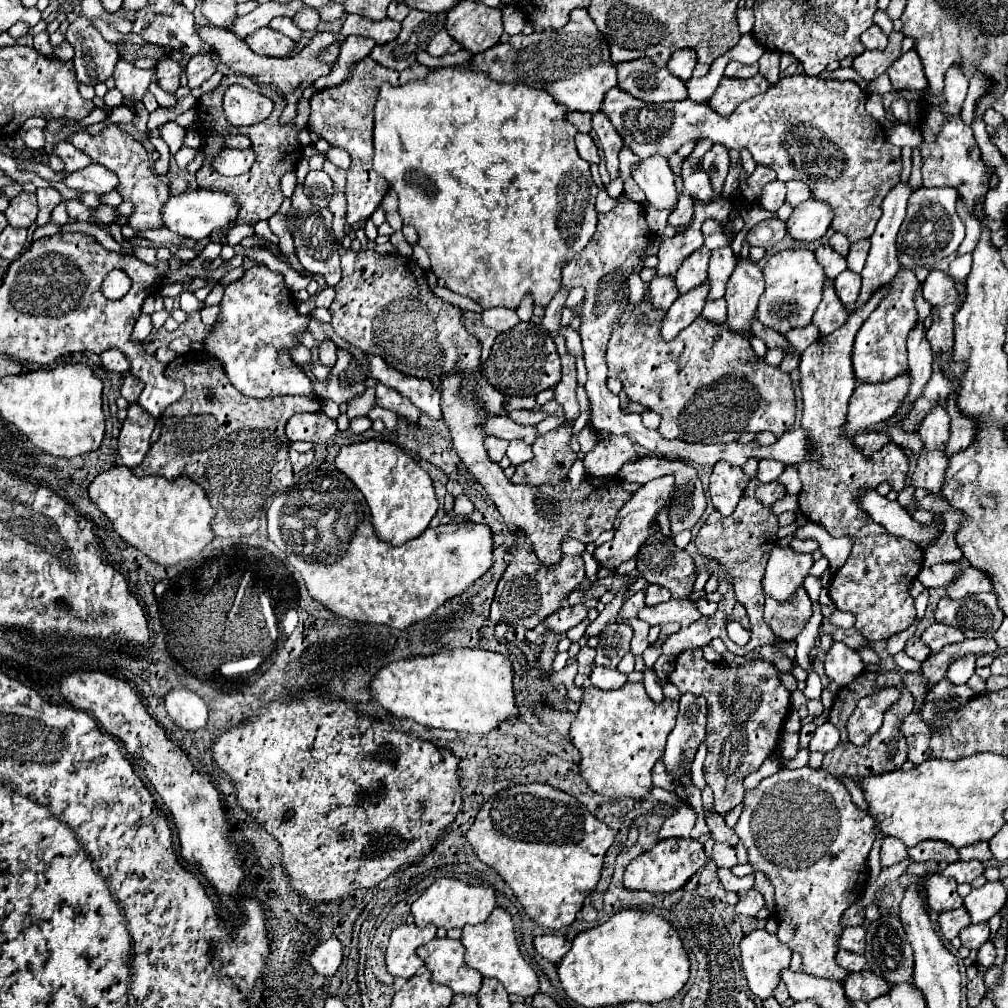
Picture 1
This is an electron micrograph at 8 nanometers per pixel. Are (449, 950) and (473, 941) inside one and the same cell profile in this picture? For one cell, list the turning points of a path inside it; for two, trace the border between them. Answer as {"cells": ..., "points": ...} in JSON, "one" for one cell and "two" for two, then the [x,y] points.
{"cells":"two","points":[[460,940],[465,947],[464,961],[466,965],[479,971],[483,978]]}

